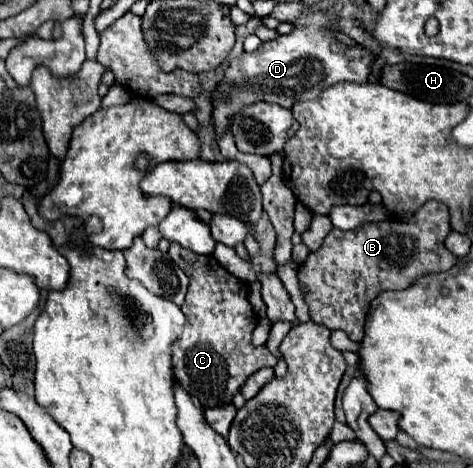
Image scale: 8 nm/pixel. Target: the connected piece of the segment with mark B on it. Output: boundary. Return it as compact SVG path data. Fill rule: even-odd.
M427 201L409 221L401 219L385 219L381 223L365 223L363 227L357 227L355 231L341 231L337 227L331 229L331 233L325 237L319 251L309 253L307 261L299 267L299 281L307 285L305 303L309 307L311 321L323 327L329 327L331 331L341 329L349 335L351 341L363 339L363 327L365 317L369 311L371 301L385 289L407 289L417 277L435 273L435 271L447 271L457 263L457 257L447 251L445 255L445 235L451 233L449 225L449 211L445 215L445 205L439 201Z

